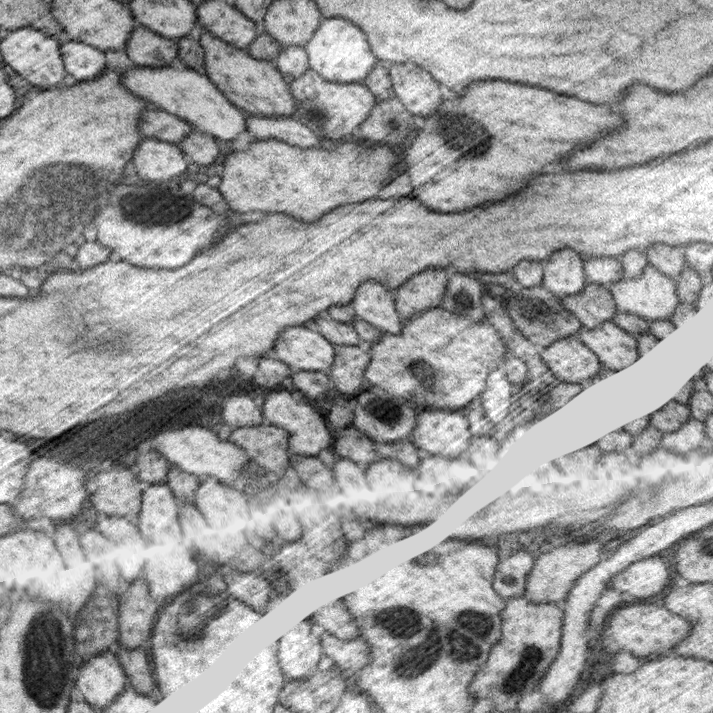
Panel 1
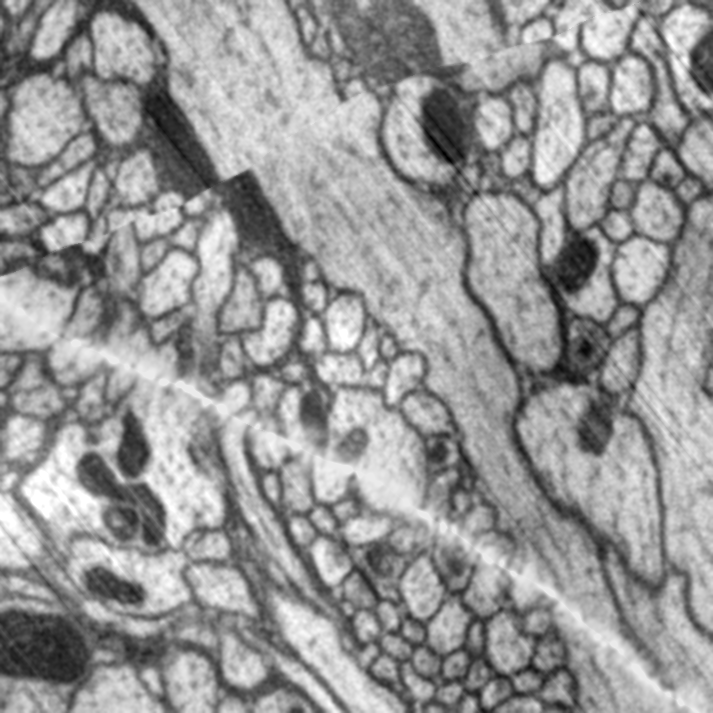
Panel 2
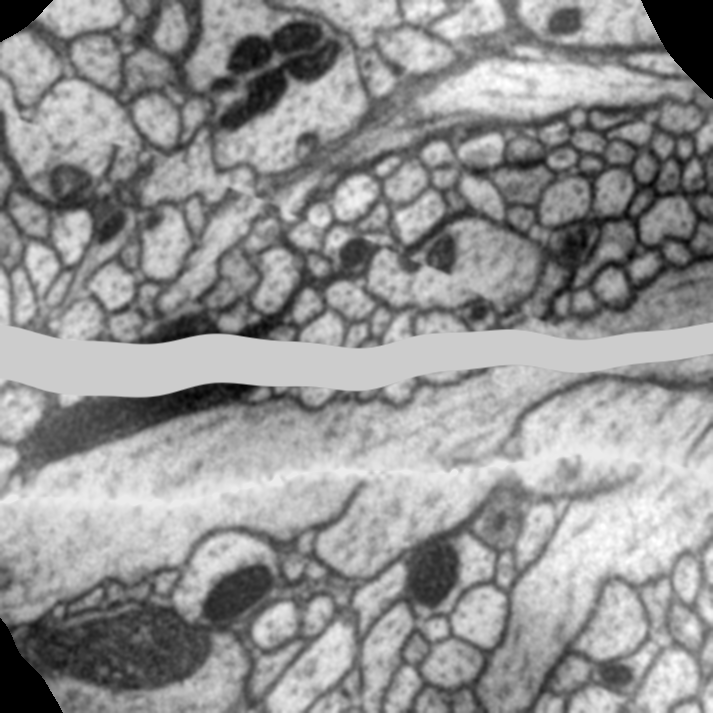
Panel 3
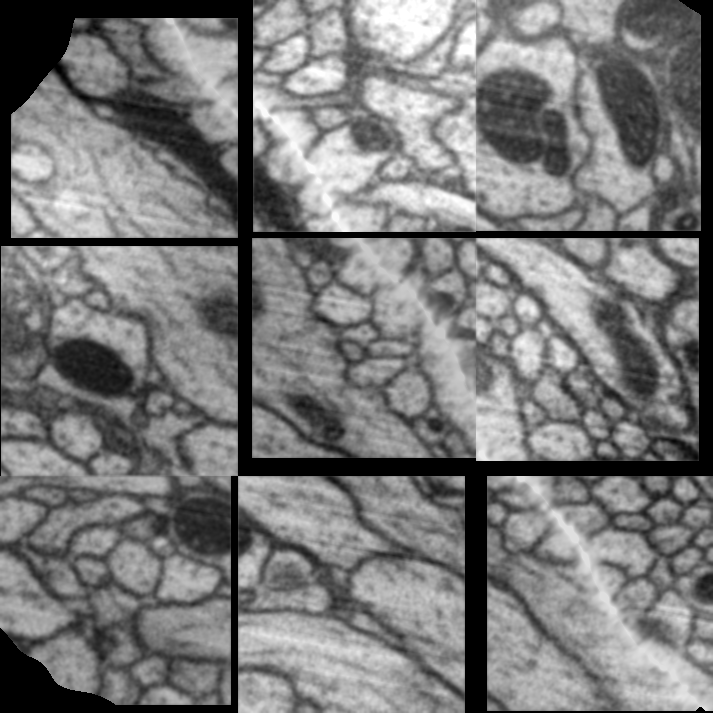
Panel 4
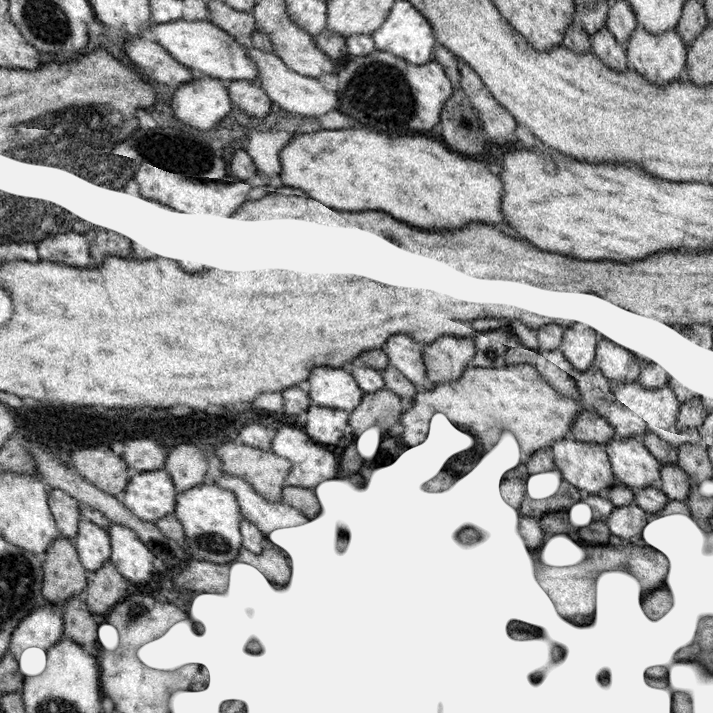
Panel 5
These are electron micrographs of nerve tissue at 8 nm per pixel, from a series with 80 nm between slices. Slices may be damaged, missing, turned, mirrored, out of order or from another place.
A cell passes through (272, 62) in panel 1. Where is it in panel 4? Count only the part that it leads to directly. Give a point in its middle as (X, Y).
(62, 523)

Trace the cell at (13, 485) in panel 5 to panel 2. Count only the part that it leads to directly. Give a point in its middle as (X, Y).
(46, 115)

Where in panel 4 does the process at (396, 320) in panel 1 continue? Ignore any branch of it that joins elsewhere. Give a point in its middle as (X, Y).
(374, 371)

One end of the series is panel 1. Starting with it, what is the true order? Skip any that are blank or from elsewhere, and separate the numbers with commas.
1, 2, 3, 5, 4

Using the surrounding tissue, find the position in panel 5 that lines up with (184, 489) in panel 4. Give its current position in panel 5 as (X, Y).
(337, 109)

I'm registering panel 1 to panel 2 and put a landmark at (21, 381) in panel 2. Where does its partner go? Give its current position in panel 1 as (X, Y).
(299, 712)

